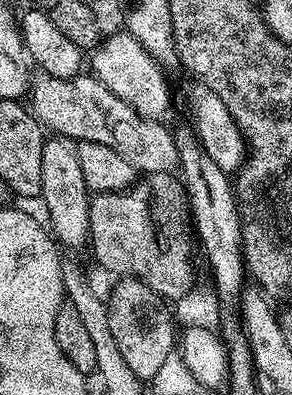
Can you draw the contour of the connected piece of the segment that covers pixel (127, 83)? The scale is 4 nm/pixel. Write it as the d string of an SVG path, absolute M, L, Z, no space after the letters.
M119 31L108 37L93 50L94 58L91 61L89 58L89 68L90 65L94 68L91 69L93 76L101 85L108 87L112 95L124 99L124 103L131 105L142 117L162 121L170 109L170 85L162 74L165 73L163 66L154 61L152 55L148 55L148 51L131 33Z

